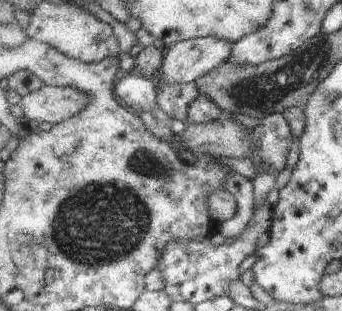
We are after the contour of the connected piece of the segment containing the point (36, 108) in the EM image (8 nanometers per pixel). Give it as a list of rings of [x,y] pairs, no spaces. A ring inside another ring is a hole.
[[[45,85],[41,90],[22,97],[19,103],[31,122],[55,125],[81,114],[91,104],[91,96],[71,86]]]

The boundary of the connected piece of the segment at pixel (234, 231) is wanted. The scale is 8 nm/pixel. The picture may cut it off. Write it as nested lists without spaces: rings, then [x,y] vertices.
[[[233,174],[227,178],[225,189],[232,192],[238,200],[237,214],[221,224],[221,232],[231,237],[241,236],[241,233],[251,224],[253,210],[255,210],[255,188],[253,179],[245,178],[239,174]]]

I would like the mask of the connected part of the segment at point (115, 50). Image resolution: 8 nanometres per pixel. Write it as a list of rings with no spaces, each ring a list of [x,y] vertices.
[[[42,1],[31,13],[26,34],[66,53],[67,56],[77,58],[83,62],[101,62],[103,58],[115,58],[121,54],[119,38],[115,36],[114,28],[99,20],[87,10],[83,10],[67,1],[63,4],[55,4],[50,1]]]

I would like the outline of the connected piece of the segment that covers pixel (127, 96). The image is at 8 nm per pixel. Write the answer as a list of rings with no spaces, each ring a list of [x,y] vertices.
[[[133,70],[120,77],[116,91],[125,104],[130,104],[137,111],[151,111],[159,107],[158,87],[155,77],[143,76]]]

